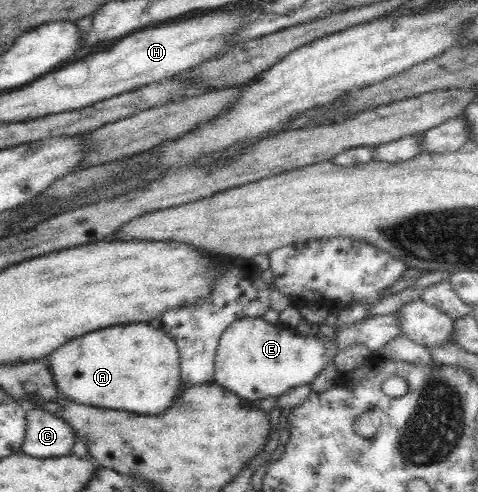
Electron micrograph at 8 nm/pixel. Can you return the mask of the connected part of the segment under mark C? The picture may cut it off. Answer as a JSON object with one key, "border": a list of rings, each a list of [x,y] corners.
{"border":[[[27,406],[26,433],[19,451],[36,458],[68,455],[76,434],[60,416]]]}

